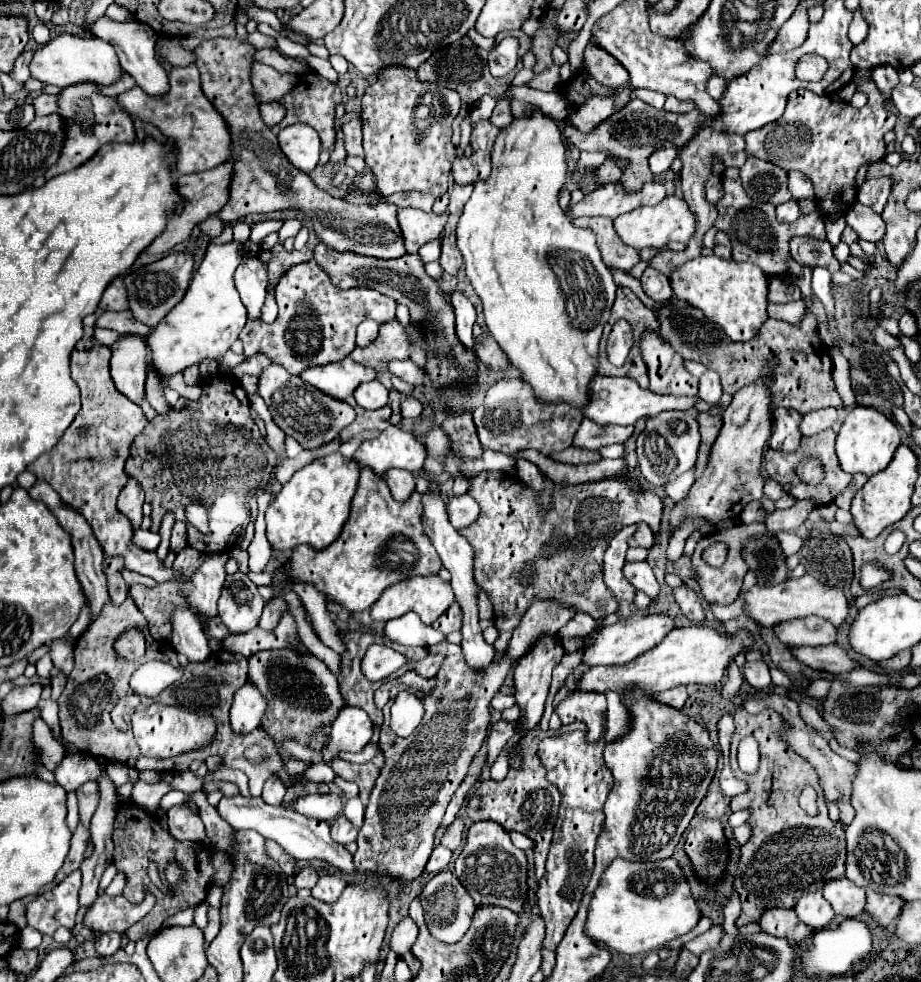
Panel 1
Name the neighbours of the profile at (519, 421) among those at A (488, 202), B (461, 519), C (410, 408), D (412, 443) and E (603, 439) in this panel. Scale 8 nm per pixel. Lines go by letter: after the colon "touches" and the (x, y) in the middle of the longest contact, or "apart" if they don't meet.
A: touches (545, 401)
B: apart
C: apart
D: apart
E: touches (576, 431)

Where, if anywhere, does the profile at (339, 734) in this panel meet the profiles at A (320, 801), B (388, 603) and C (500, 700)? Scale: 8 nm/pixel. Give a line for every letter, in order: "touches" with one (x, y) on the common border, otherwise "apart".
A: apart
B: apart
C: apart

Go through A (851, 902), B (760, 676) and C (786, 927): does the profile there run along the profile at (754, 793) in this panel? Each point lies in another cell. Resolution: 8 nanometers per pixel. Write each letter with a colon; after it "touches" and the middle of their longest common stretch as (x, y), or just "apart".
A: touches (832, 879)
B: apart
C: touches (773, 908)

